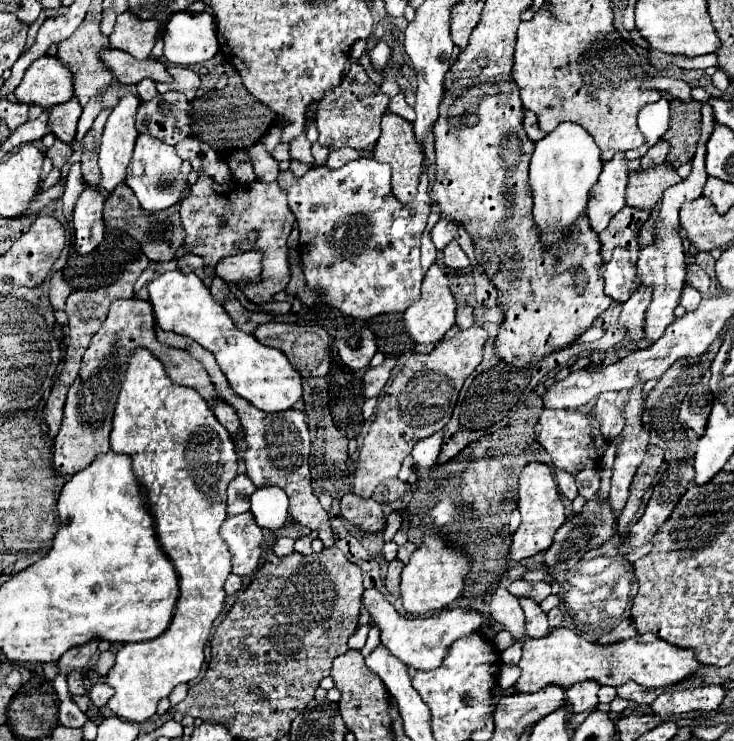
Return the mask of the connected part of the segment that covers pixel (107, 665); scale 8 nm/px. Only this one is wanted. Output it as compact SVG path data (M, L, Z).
M100 652L92 670L94 670L96 674L104 676L104 674L112 668L112 662L114 662L114 654L112 654L112 652Z

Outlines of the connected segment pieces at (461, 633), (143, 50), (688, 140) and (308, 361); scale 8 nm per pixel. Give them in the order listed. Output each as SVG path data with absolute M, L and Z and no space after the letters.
M376 588L364 590L362 606L370 614L370 624L380 628L382 646L392 656L396 656L398 660L402 660L406 666L414 670L434 670L436 666L442 664L444 652L448 652L448 648L456 640L470 636L474 632L482 632L482 626L484 626L484 614L470 608L448 608L428 618L414 618L414 620L404 618L394 610L394 606Z
M120 14L114 32L110 34L110 48L148 58L156 42L156 32L164 23L164 20L158 19L142 22L132 14Z
M670 102L670 128L662 136L670 144L668 160L672 168L680 168L682 164L690 162L696 152L696 142L700 138L700 102Z
M268 322L262 324L254 332L258 342L264 346L272 346L282 350L292 366L302 374L302 378L310 376L326 376L330 372L330 336L324 328L320 326L300 326L300 324L280 324L280 322Z

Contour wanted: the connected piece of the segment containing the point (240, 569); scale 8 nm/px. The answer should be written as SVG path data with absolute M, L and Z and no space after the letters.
M244 512L238 516L226 516L220 528L222 540L230 548L232 556L232 572L238 576L252 574L260 560L262 548L262 528L256 524L252 512Z

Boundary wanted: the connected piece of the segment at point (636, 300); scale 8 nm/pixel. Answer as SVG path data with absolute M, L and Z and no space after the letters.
M638 288L628 302L622 304L622 312L618 318L618 324L626 330L626 334L632 338L640 338L644 334L644 312L648 308L648 288Z

